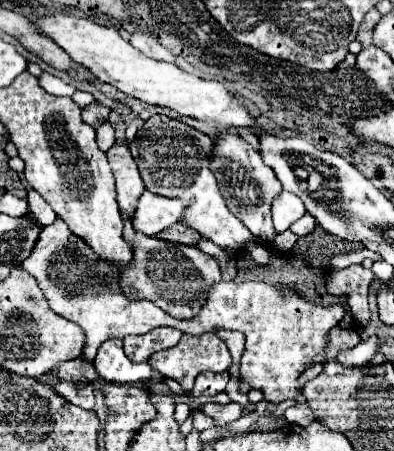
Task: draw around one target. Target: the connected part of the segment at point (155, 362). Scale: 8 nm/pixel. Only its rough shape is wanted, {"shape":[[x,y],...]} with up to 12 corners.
{"shape":[[182,334],[176,348],[148,364],[184,392],[204,372],[222,372],[232,356],[216,334]]}

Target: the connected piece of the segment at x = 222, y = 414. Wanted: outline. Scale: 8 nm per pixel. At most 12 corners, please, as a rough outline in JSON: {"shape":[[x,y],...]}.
{"shape":[[234,402],[206,404],[202,412],[216,426],[238,420],[242,408]]}

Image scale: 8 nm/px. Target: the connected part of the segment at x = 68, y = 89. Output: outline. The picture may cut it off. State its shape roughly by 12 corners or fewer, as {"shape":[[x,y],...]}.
{"shape":[[44,72],[40,86],[52,96],[72,96],[76,90]]}

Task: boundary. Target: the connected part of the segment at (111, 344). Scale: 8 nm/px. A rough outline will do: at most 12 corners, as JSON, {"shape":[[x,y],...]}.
{"shape":[[120,340],[102,344],[96,372],[114,384],[142,386],[154,376],[148,364],[126,358]]}

